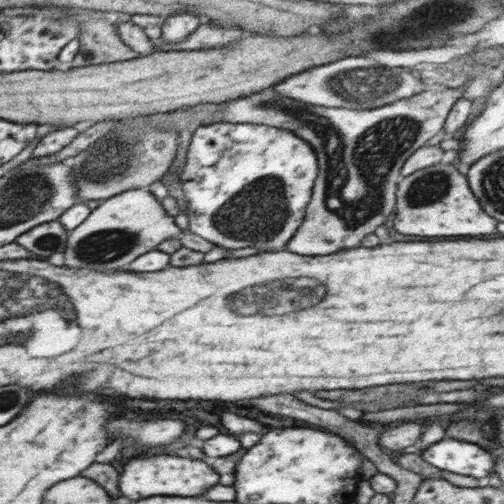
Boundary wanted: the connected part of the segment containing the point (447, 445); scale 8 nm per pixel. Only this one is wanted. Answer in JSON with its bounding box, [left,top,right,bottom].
[419,439,496,482]

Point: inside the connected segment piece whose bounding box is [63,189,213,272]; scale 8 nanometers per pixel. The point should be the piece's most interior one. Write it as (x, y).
(115, 233)

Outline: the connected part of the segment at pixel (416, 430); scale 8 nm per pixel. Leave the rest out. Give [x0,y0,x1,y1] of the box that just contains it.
[377,421,425,454]

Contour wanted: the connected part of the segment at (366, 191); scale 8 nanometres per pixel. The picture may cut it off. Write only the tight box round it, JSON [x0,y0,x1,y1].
[215,80,468,256]

